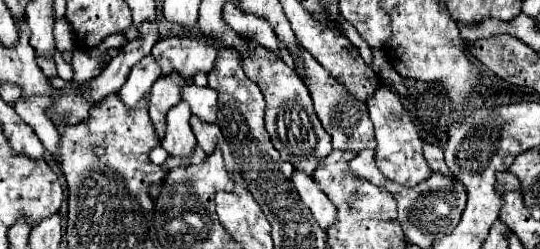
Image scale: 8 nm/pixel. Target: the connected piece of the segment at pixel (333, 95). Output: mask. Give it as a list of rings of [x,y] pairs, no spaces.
[[[278,41],[278,49],[280,49],[280,57],[282,61],[294,69],[306,83],[308,91],[310,91],[310,97],[314,101],[314,109],[316,109],[316,115],[322,123],[322,127],[326,129],[326,133],[332,137],[334,141],[334,149],[342,149],[342,151],[362,151],[362,149],[374,149],[374,127],[372,127],[372,121],[368,117],[368,107],[364,101],[358,101],[356,97],[352,97],[348,93],[348,89],[336,81],[322,65],[318,65],[318,61],[314,61],[312,57],[308,57],[308,51],[300,47],[300,57],[302,57],[302,63],[296,63],[288,51],[288,47]]]

